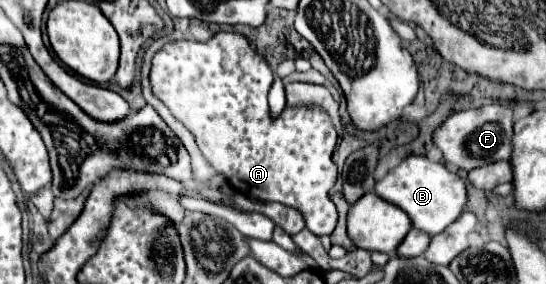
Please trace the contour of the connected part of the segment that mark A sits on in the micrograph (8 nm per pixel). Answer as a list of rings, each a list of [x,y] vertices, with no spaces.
[[[217,33],[207,43],[167,43],[153,57],[151,85],[153,93],[193,133],[203,157],[227,177],[235,191],[293,207],[301,211],[309,231],[331,235],[337,225],[337,209],[329,199],[329,189],[337,181],[331,159],[337,143],[335,127],[325,111],[307,107],[287,107],[271,121],[267,93],[273,71],[243,35]]]

